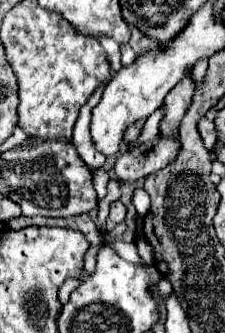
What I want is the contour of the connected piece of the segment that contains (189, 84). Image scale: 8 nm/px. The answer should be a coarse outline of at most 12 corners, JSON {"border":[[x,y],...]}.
{"border":[[179,81],[165,97],[161,135],[175,135],[191,105],[195,81]]}

